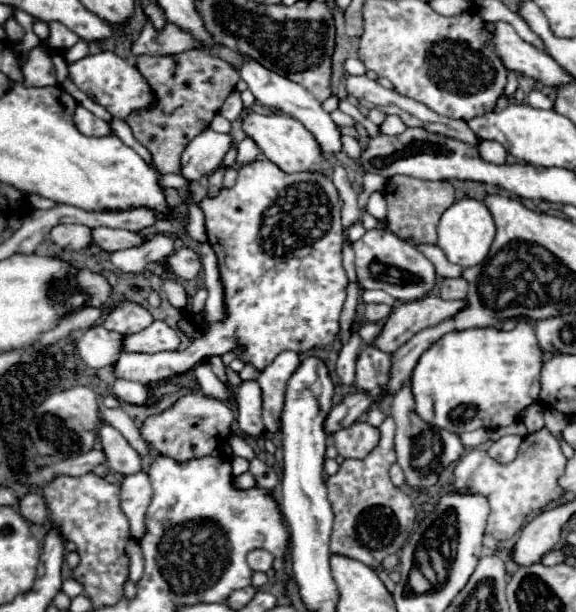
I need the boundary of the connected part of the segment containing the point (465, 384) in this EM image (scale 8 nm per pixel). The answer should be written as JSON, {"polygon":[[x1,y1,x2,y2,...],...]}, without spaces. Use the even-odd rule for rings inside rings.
{"polygon":[[517,322,513,330,495,326,453,330,423,352,413,370,411,388,417,414,425,422,455,434,477,428,493,430,519,422,521,412,539,400,545,360,529,322],[469,408,475,410,475,416,463,420]]}

